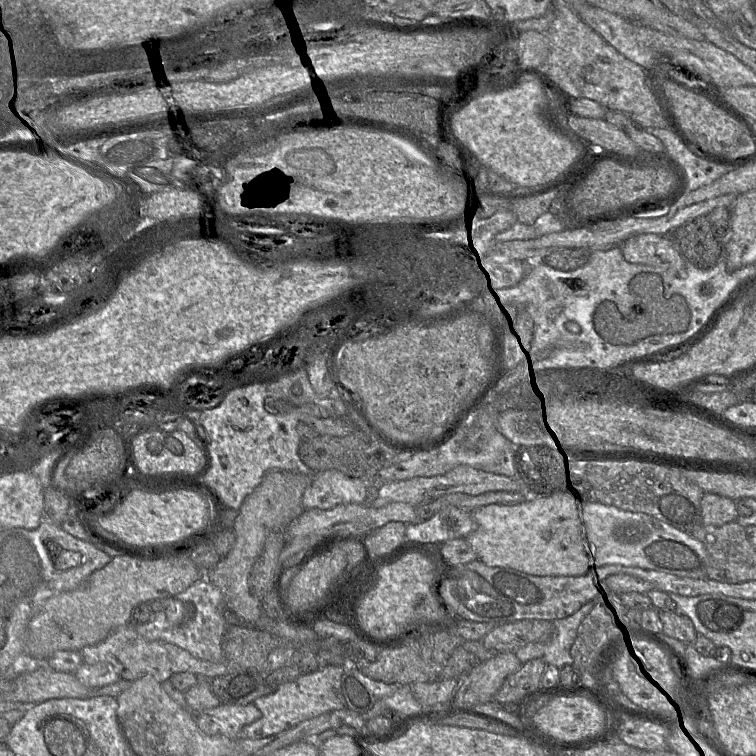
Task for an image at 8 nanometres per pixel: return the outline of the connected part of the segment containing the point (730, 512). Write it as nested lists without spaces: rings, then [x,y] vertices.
[[[705,493],[701,500],[701,523],[721,526],[739,517],[736,501],[714,493]]]

